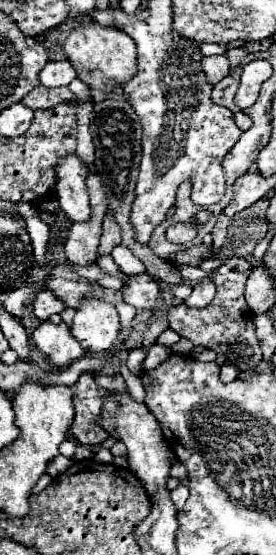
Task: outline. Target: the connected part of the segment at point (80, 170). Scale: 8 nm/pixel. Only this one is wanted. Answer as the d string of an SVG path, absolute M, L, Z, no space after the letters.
M70 154L68 158L60 160L56 166L58 174L58 184L56 184L56 194L60 208L74 220L74 222L84 222L90 218L90 204L88 204L88 192L84 186L86 178L86 166L78 160L76 154Z

